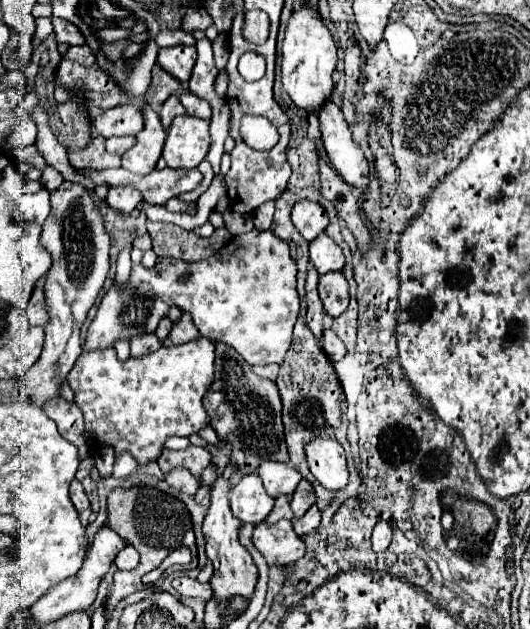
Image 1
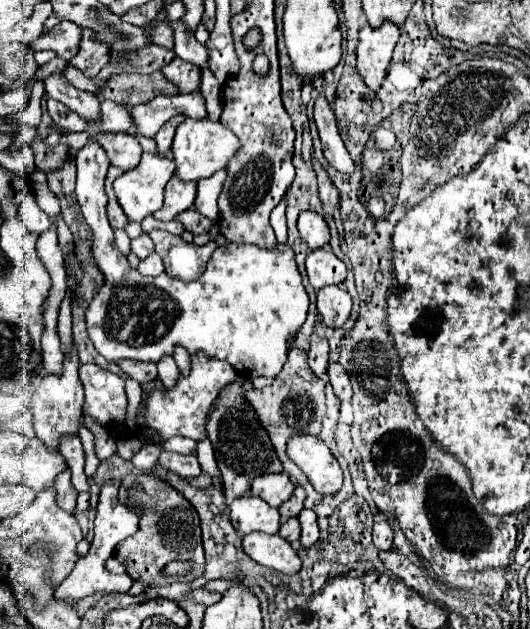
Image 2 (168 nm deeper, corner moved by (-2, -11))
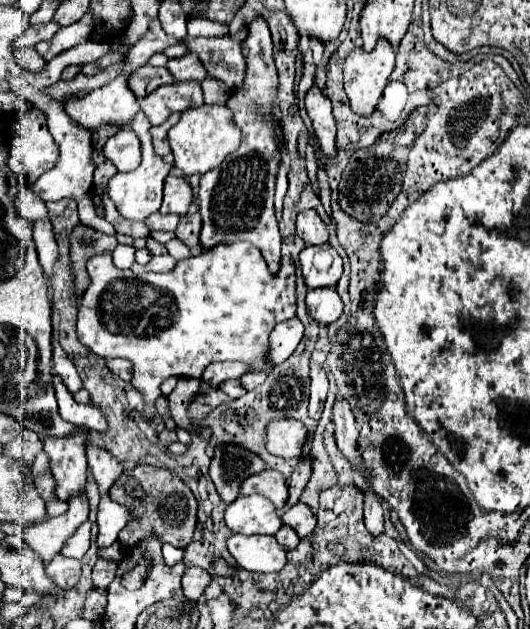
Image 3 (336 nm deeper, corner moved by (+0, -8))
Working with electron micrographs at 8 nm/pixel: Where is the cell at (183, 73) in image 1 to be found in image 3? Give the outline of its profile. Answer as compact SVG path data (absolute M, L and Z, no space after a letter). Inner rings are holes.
M191 53L177 59L169 59L165 67L175 77L175 81L203 81L207 77L207 71L203 69L203 65L199 65L199 57Z

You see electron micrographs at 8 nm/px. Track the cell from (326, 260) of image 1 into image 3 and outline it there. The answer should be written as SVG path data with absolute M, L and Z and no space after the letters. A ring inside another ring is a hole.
M317 245L317 247L305 247L299 253L303 279L309 289L317 287L335 287L343 273L343 261L339 253L329 245Z

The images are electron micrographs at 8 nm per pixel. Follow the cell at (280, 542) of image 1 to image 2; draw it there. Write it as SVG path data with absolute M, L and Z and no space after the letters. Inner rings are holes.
M247 534L243 536L243 552L259 566L277 570L281 574L297 574L301 570L301 560L297 552L279 534Z

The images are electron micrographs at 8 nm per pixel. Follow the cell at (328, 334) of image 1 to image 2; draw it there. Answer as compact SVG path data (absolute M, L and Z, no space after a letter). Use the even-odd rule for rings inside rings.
M331 362L329 370L327 370L327 376L329 376L329 382L333 386L333 392L335 392L337 400L339 400L339 404L349 402L353 390L351 390L351 382L349 382L349 376L347 376L345 368L341 364L337 364L337 362Z

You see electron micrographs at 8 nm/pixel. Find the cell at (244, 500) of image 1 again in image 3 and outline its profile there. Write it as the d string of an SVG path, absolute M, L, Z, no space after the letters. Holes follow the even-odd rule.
M239 495L227 507L225 523L233 533L243 535L275 535L283 525L275 505L271 505L271 501L267 501L263 495Z

